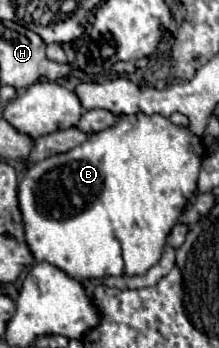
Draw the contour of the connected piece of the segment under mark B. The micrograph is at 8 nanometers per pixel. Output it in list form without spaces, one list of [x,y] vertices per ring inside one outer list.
[[[135,113],[119,115],[115,125],[91,133],[79,147],[39,161],[27,169],[17,189],[25,239],[33,257],[59,267],[73,279],[145,275],[161,259],[171,227],[195,195],[203,155],[203,141],[187,127],[173,125],[163,115]]]

